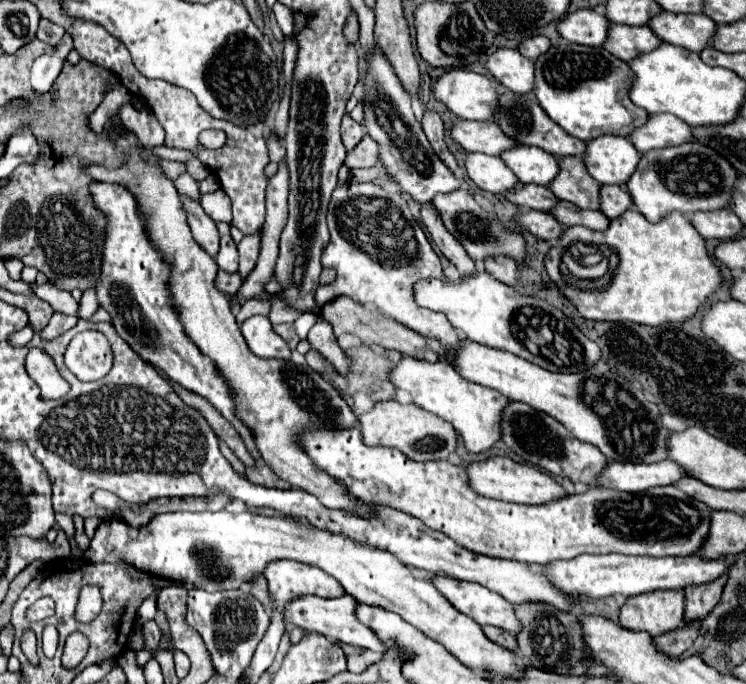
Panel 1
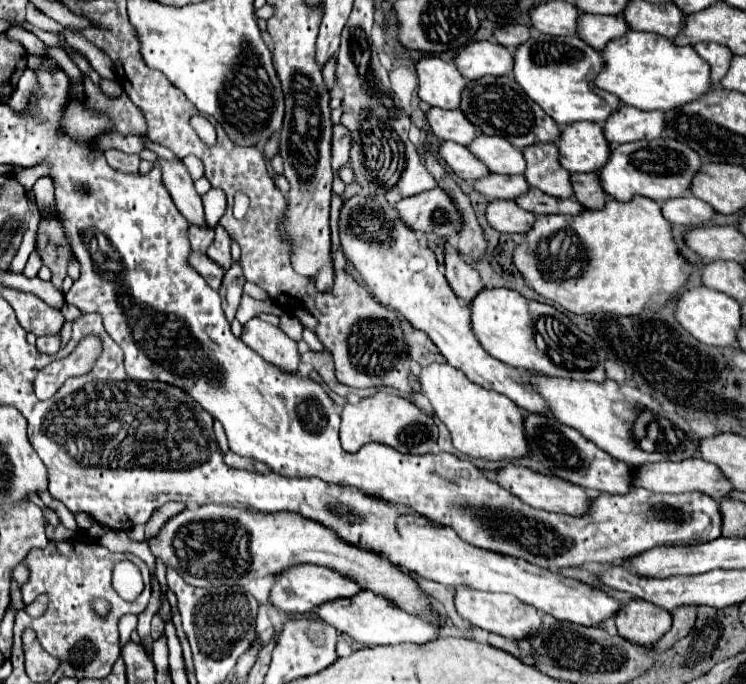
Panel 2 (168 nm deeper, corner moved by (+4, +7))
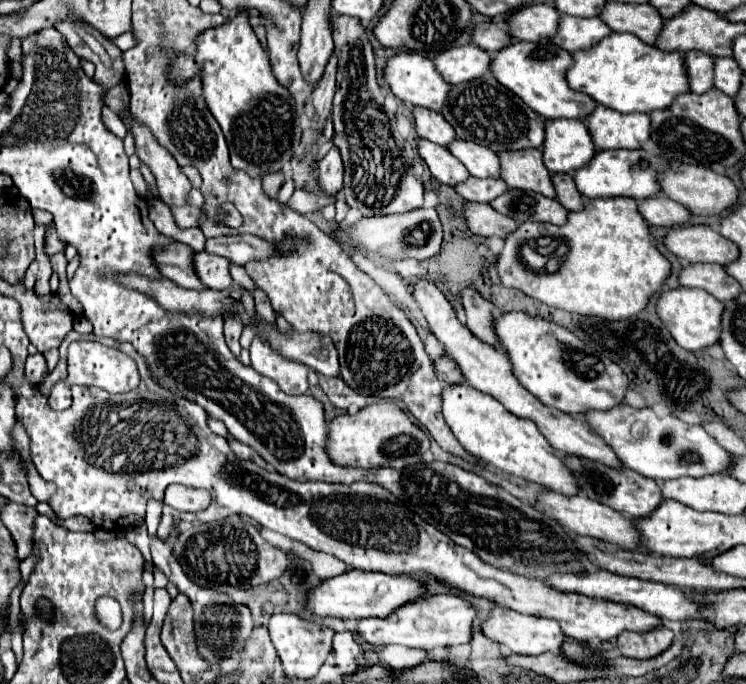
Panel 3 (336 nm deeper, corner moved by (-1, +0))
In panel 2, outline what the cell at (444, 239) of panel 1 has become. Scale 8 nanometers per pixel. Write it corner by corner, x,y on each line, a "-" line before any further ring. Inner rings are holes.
446,245
446,279
448,285
454,289
456,297
460,297
468,307
472,305
472,297
476,297
476,293
480,289
484,289
484,283
480,279
480,275
476,273
476,269
472,265
468,265
462,255
452,247

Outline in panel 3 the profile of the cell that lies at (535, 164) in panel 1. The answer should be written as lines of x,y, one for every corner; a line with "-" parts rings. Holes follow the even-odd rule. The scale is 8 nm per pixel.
455,140
449,146
451,154
467,166
471,176
475,178
501,178
501,162
497,152
491,148
483,148
477,142

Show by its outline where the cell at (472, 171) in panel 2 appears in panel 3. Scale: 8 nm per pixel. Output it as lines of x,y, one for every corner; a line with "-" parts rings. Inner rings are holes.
419,140
419,154
427,162
433,178
443,184
455,186
471,176
469,170
455,156
451,156
447,148
441,148
429,140

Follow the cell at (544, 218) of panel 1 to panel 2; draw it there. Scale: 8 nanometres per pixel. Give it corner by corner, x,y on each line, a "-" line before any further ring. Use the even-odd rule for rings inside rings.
490,201
486,207
486,221
500,233
526,233
536,217
520,209
514,201

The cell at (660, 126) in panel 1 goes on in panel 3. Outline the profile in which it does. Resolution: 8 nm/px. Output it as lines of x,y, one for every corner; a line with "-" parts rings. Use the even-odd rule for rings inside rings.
599,106
589,116
587,128
599,150
641,148
651,136
651,118
625,116
617,110

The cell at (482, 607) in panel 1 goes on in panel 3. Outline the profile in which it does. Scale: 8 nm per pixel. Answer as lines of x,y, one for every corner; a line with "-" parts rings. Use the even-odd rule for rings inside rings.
495,606
489,612
489,618
481,624
481,632
487,638
507,646
515,654
543,654
543,652
557,654
557,648
561,648
561,640
565,640
565,634
561,634
561,628
555,620
525,616
525,614
519,614
503,606

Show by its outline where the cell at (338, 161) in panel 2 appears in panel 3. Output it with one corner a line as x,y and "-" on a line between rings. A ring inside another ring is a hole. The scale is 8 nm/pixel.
335,146
319,162
319,180
325,194
337,194
343,188
343,160

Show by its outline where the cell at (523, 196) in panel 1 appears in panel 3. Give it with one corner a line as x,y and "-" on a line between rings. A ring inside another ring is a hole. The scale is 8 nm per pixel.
469,178
465,184
457,184
455,190
467,200
467,202
491,202
497,196
509,192
509,186
503,180
493,178

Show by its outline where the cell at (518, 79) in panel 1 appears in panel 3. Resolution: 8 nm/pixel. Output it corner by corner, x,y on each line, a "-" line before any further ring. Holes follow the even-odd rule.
475,44
449,48
435,56
435,68
439,68
441,76
449,80
449,84
477,80
491,72
491,56

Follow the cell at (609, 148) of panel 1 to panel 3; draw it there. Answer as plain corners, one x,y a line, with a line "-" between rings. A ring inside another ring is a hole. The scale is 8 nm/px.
547,120
543,156
551,172
573,174
597,154
593,138
581,120

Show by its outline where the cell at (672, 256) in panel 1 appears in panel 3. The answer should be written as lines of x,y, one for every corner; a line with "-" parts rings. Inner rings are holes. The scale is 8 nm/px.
633,198
591,200
585,210
571,212
565,226
543,224
541,228
543,236
561,236
569,246
555,274
529,270
519,256
515,256
515,248
519,250
517,244
527,240
523,234
517,234
517,238
515,234
507,236
497,260
497,270
505,286
517,288
547,306
605,320
627,320
647,308
651,296
661,290
671,274
671,262
657,250
649,224

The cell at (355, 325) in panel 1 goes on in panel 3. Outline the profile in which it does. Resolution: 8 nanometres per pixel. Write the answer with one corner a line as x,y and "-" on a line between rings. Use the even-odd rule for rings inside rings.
449,356
437,358
437,360
433,362
433,366
435,366
435,372
437,372
439,380
443,380
445,384
459,384
459,382
463,382
457,364
453,364
453,360
451,360

